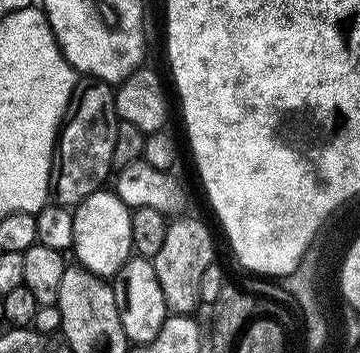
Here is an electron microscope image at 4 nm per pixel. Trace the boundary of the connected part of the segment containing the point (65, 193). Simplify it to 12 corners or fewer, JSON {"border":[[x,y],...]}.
{"border":[[95,76],[74,86],[56,141],[56,200],[111,179],[119,114]]}

